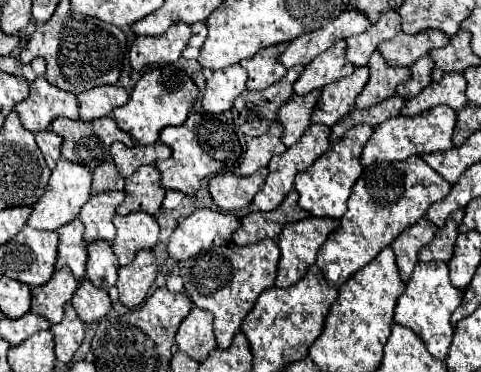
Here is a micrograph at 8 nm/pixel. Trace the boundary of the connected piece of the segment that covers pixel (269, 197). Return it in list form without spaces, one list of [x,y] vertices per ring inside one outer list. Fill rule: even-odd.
[[[309,125],[309,129],[303,133],[303,137],[291,149],[287,149],[281,155],[275,155],[269,161],[267,181],[265,181],[265,185],[259,189],[259,193],[253,199],[253,205],[259,211],[273,211],[275,207],[279,207],[279,203],[283,203],[283,199],[287,197],[287,193],[295,185],[295,177],[301,171],[307,171],[329,149],[329,131],[331,131],[331,127],[327,127],[327,125]]]

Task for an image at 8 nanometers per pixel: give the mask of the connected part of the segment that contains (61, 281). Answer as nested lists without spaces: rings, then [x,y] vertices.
[[[61,267],[53,277],[31,291],[31,311],[45,317],[49,323],[59,323],[63,319],[63,305],[73,297],[77,289],[77,279],[69,267]]]

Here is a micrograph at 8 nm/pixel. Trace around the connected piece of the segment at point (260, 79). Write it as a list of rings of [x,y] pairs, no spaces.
[[[279,43],[275,47],[267,47],[259,51],[259,55],[241,63],[249,73],[247,89],[267,89],[271,83],[275,83],[287,73],[287,69],[277,59],[285,49],[287,43]]]

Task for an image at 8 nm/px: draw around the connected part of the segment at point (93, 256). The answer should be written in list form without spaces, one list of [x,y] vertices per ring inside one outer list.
[[[97,239],[87,243],[87,279],[99,287],[109,289],[117,281],[119,261],[113,255],[111,243]]]

